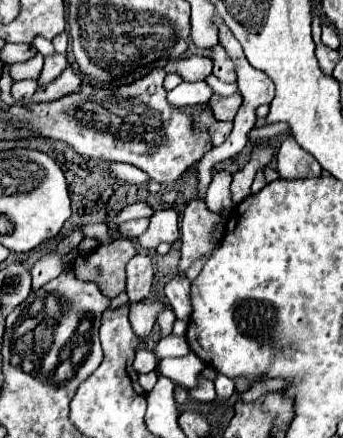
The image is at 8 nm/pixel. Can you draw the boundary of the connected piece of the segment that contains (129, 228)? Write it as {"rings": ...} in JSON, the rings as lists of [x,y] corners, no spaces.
{"rings":[[[147,218],[129,220],[129,222],[125,222],[125,224],[119,226],[119,232],[121,232],[123,238],[131,238],[131,240],[135,240],[139,234],[143,234],[143,232],[147,230],[147,226],[149,226],[149,220],[147,220]]]}

